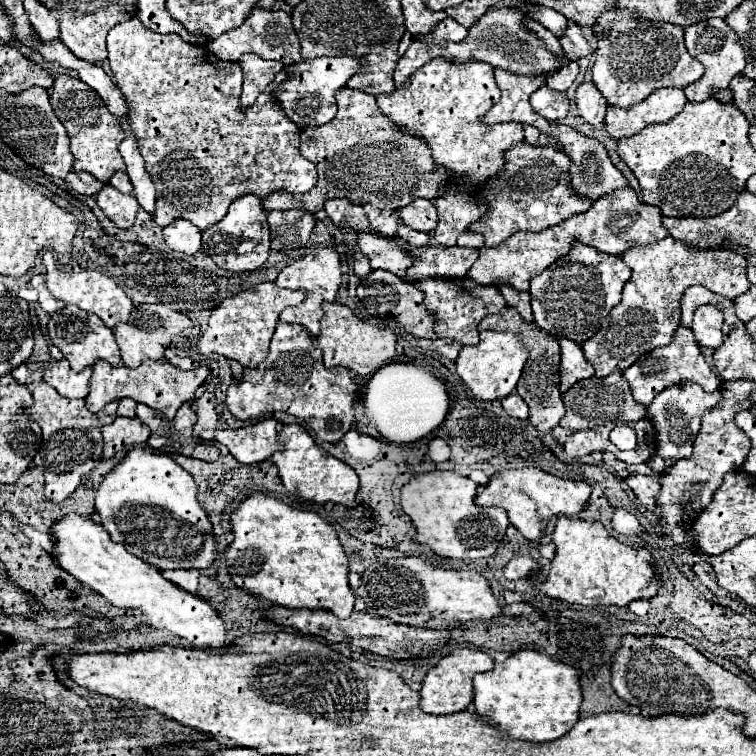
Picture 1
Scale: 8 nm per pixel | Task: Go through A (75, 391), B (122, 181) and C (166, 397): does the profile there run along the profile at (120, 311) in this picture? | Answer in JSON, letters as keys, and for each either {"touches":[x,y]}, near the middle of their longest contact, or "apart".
{"A":"apart","B":"apart","C":"apart"}

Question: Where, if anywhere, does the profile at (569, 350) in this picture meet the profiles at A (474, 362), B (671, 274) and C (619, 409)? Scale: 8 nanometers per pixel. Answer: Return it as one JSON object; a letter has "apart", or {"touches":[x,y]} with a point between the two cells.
{"A":"apart","B":{"touches":[587,359]},"C":{"touches":[577,382]}}

